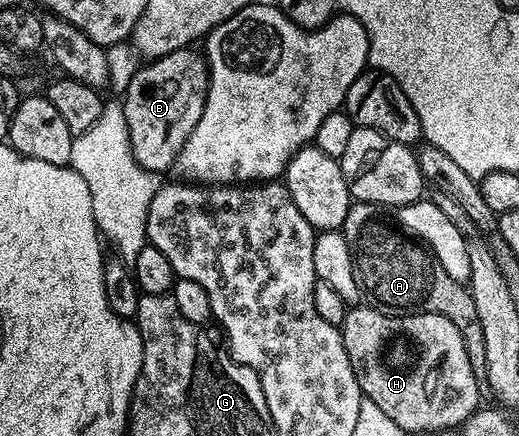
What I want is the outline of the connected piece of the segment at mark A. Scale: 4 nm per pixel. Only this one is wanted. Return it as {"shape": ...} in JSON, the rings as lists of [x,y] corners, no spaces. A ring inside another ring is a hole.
{"shape":[[[367,203],[353,204],[348,217],[343,223],[342,232],[348,238],[352,270],[356,273],[356,281],[360,284],[362,297],[371,308],[392,313],[396,317],[409,317],[415,313],[433,313],[442,315],[458,327],[462,339],[466,343],[466,351],[470,355],[470,367],[474,367],[474,379],[486,382],[484,360],[486,359],[486,343],[482,340],[482,323],[478,323],[478,310],[474,308],[471,292],[461,282],[450,279],[436,258],[419,240],[413,239],[403,228],[395,224],[387,225],[382,218],[376,217],[377,210]]]}

